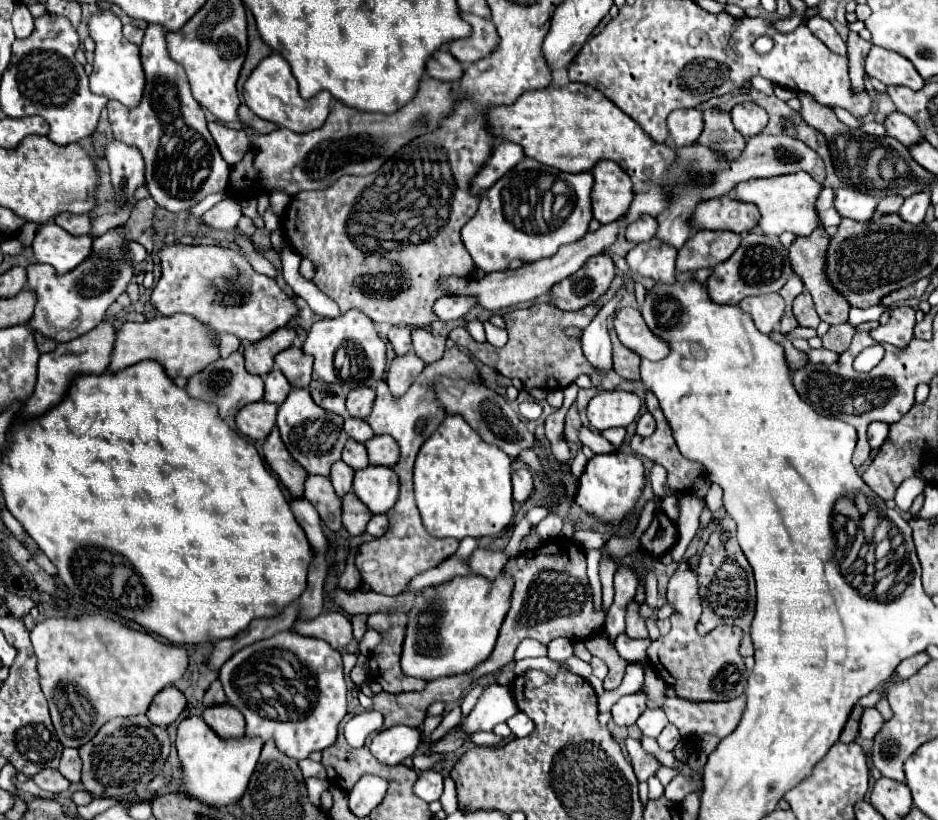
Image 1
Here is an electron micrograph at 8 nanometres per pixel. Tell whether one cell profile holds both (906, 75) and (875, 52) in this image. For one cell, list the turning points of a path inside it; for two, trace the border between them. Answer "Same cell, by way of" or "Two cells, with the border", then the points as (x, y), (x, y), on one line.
Same cell, by way of (894, 64)

